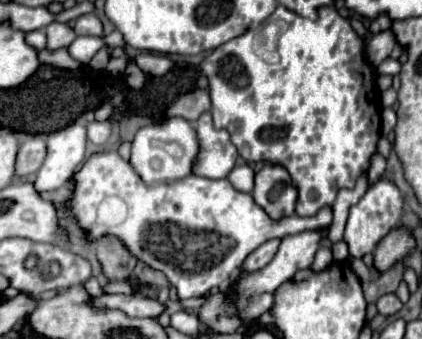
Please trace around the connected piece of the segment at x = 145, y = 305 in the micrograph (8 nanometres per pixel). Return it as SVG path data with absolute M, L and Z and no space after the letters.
M104 293L100 297L92 297L92 307L108 307L120 309L128 317L158 317L164 307L156 299L146 299L142 295L116 295Z

